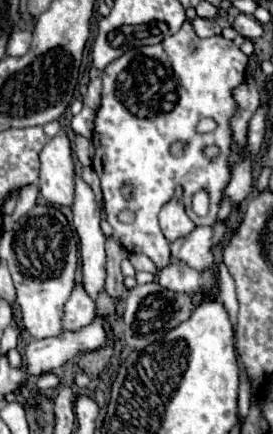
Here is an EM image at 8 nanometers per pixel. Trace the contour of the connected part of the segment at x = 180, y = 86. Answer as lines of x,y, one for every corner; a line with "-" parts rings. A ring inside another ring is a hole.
189,21
183,23
181,31
177,31
173,37
165,39
159,45
149,45
143,49
133,49
127,51
125,55
117,57
109,67
103,71
103,93
101,93
101,105
95,113
95,131
93,131
93,145
95,145
95,157
93,157
93,169
97,171
101,179
101,189
103,189
103,199
105,199
105,211
107,219
113,225
113,233
121,241
121,245
129,253
143,253
147,255
157,269
163,269
169,263
169,241
159,229
157,223
157,213
161,207
171,201
175,187
183,187
183,203
189,213
189,217
195,217
195,225
213,225
217,219
219,211
219,199
221,191
225,189
231,169
227,163
229,151
231,151
231,129
229,129
229,119
237,109
237,103
231,97
231,89
237,87
245,79
245,67
247,67
247,55
233,45
233,41
225,37
209,37
201,39
195,35
193,27
-
203,117
211,117
217,121
217,129
211,133
197,133
197,123
-
181,141
185,143
183,153
175,157
171,153
171,143
-
207,145
217,145
219,155
217,159
205,157
203,149
-
121,185
131,185
133,187
133,197
125,199
121,195
-
205,189
209,193
211,205
209,205
209,215
199,217
191,209
191,197
-
123,209
135,211
135,221
129,223
119,223
117,213

